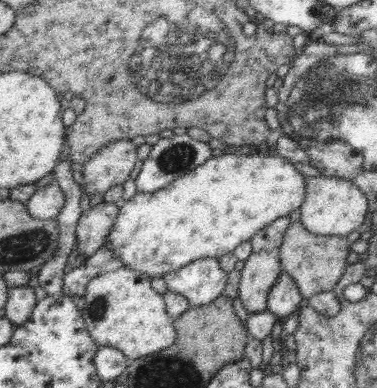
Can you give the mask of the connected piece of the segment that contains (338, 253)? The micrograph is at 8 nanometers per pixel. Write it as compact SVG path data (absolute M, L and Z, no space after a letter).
M301 221L291 222L279 250L281 270L294 279L304 300L322 291L332 291L348 266L346 257L351 251L350 244L346 237L315 235Z

